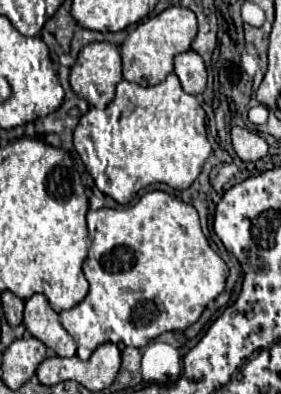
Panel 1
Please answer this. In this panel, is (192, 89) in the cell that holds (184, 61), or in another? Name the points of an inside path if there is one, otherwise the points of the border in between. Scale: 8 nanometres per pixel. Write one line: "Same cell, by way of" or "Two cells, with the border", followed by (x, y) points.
Same cell, by way of (186, 83)

